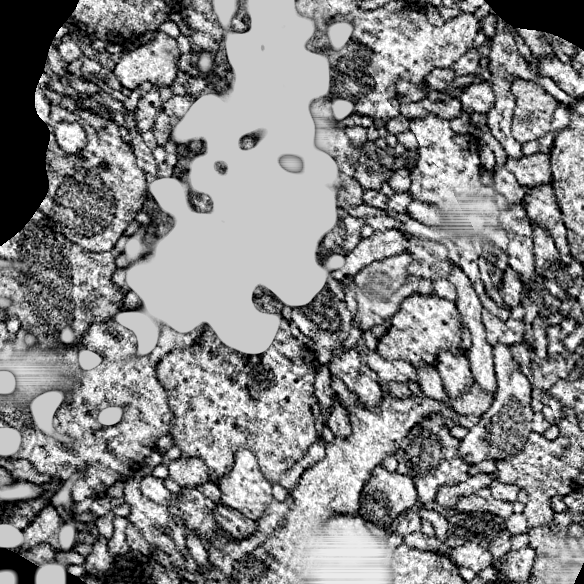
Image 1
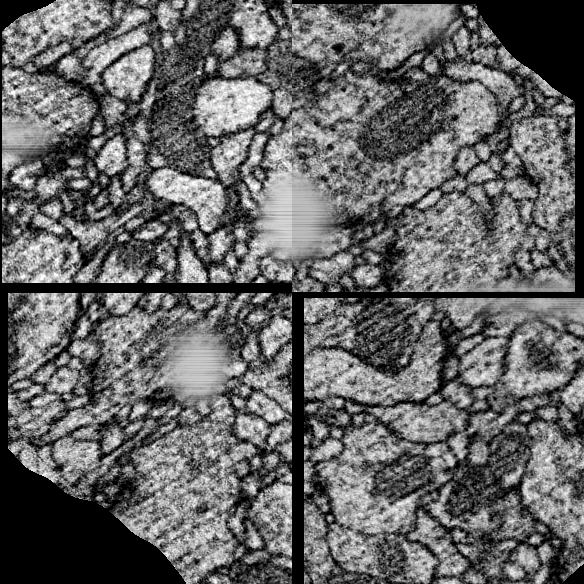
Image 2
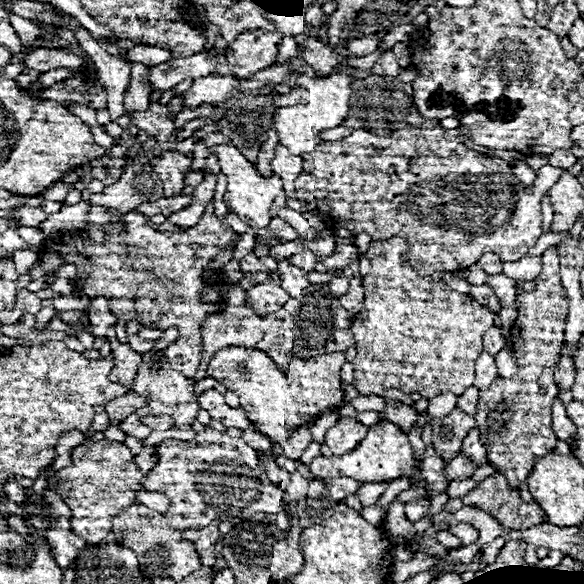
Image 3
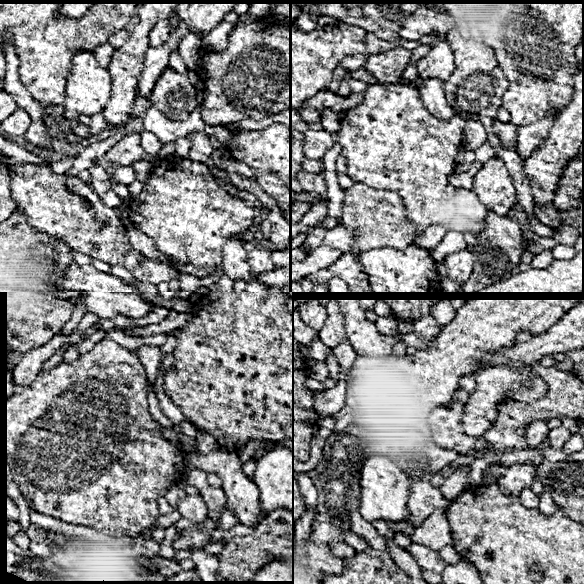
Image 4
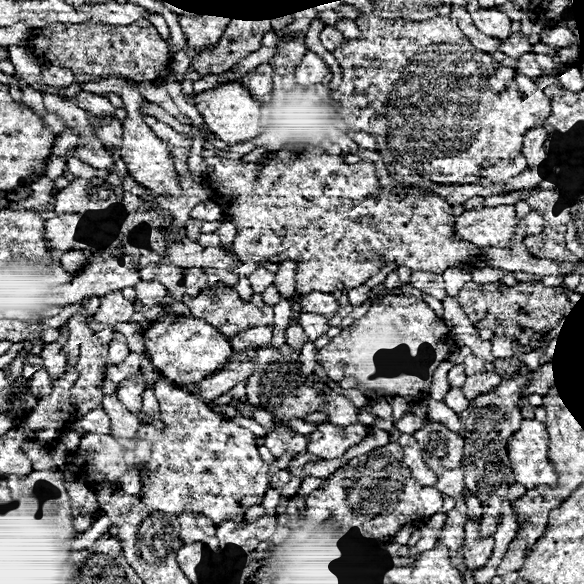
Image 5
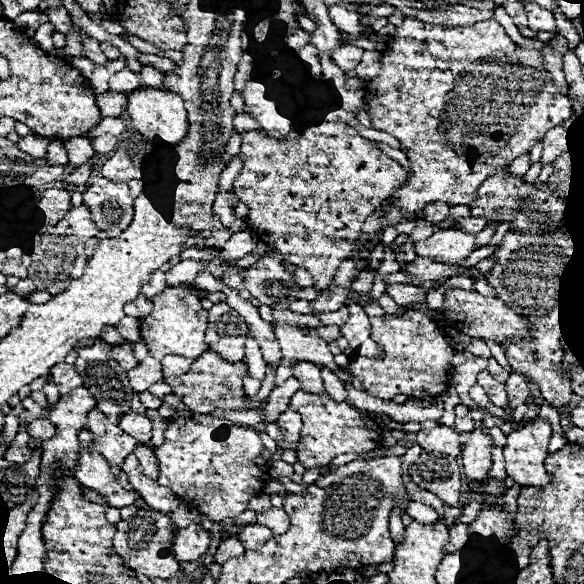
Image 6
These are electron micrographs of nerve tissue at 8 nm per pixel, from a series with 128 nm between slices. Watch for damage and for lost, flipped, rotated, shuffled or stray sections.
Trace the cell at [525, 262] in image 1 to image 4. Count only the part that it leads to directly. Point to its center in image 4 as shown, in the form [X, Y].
[493, 181]

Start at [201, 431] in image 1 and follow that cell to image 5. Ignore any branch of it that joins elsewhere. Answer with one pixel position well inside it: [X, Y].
[309, 217]

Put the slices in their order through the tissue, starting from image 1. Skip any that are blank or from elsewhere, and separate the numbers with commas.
1, 6, 4, 5, 2, 3

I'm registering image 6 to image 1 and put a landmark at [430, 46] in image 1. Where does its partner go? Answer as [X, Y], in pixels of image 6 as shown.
[262, 564]

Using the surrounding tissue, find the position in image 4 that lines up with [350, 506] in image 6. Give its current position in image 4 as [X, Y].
[271, 75]

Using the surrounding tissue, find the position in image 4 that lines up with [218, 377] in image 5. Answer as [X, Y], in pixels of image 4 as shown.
[366, 232]

